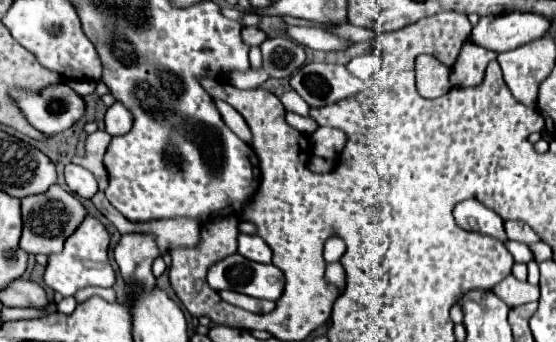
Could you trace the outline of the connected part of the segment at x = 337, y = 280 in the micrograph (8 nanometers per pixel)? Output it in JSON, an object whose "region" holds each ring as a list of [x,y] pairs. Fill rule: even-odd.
{"region":[[[340,262],[328,264],[328,266],[326,266],[326,276],[324,276],[324,278],[326,278],[328,284],[340,288],[340,292],[346,288],[346,272],[344,272],[344,268],[342,268]]]}

